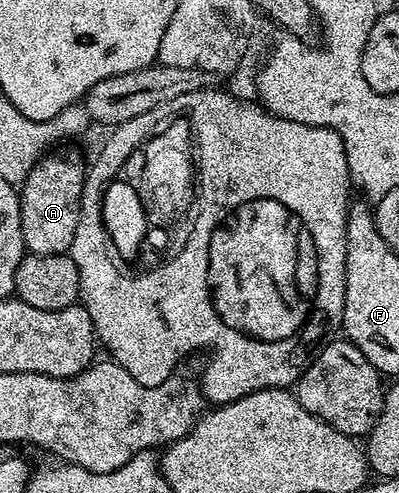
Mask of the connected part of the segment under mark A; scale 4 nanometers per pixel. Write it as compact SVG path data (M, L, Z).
M62 155L39 158L29 168L26 184L20 187L22 201L22 242L27 252L36 255L61 255L69 252L76 233L80 213L82 186L86 180L86 167Z

